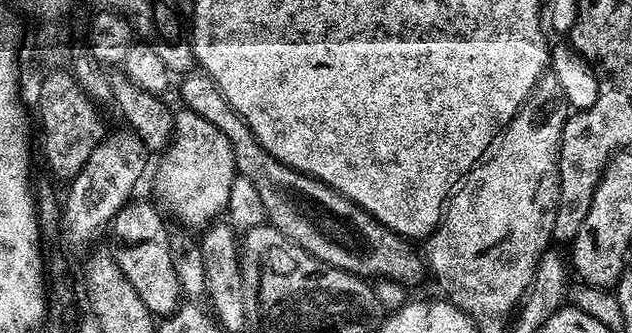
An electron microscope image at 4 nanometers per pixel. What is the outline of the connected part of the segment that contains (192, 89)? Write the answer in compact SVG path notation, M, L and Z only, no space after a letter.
M196 68L190 74L182 75L180 82L183 82L179 86L179 98L183 101L182 105L186 109L197 112L197 116L209 120L209 124L217 127L229 140L229 144L233 148L236 171L242 177L248 178L257 188L257 192L261 196L266 221L270 225L276 226L286 238L293 240L301 248L305 248L305 252L309 252L314 258L319 258L322 262L327 262L342 270L348 270L350 274L357 274L361 278L368 280L389 278L406 284L422 280L423 270L425 274L424 255L420 251L418 254L411 247L414 245L404 235L378 222L368 210L363 210L356 202L349 200L341 191L335 190L332 186L327 186L321 179L313 178L309 174L302 174L301 171L274 158L257 141L255 134L247 126L247 121L231 107L229 100L225 100L225 96L219 90L219 85L202 69Z

